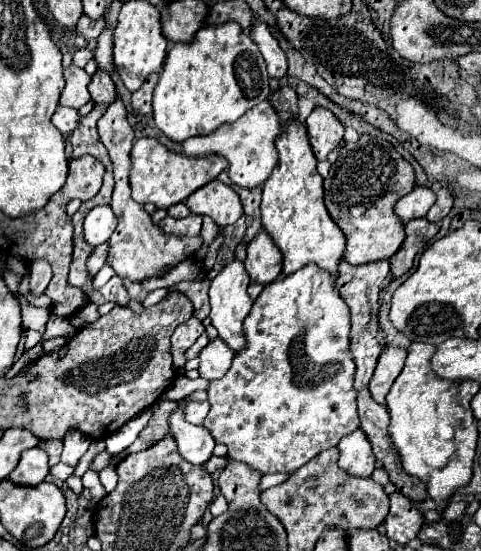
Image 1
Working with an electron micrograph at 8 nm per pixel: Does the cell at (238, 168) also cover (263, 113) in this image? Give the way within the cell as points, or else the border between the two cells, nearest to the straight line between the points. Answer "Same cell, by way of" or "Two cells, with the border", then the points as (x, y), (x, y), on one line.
Same cell, by way of (250, 141)

